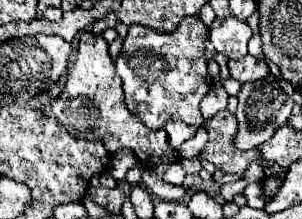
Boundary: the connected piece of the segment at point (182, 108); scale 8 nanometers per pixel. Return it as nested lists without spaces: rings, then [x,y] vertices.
[[[184,17],[178,29],[170,35],[156,33],[142,25],[128,27],[128,35],[116,59],[116,73],[124,81],[126,107],[148,129],[162,129],[170,119],[184,121],[192,127],[200,127],[204,123],[200,101],[212,89],[208,61],[204,55],[204,43],[210,37],[208,33],[210,29],[206,23],[196,17]]]

